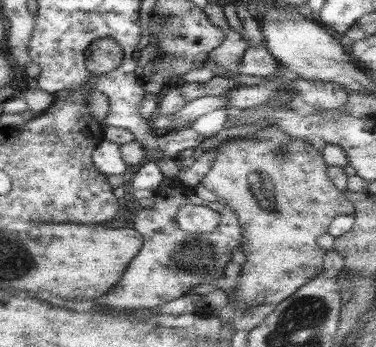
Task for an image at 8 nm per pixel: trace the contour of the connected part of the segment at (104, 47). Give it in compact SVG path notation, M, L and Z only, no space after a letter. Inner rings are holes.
M107 37L96 39L84 49L84 62L86 70L92 76L111 71L122 60L121 48Z

